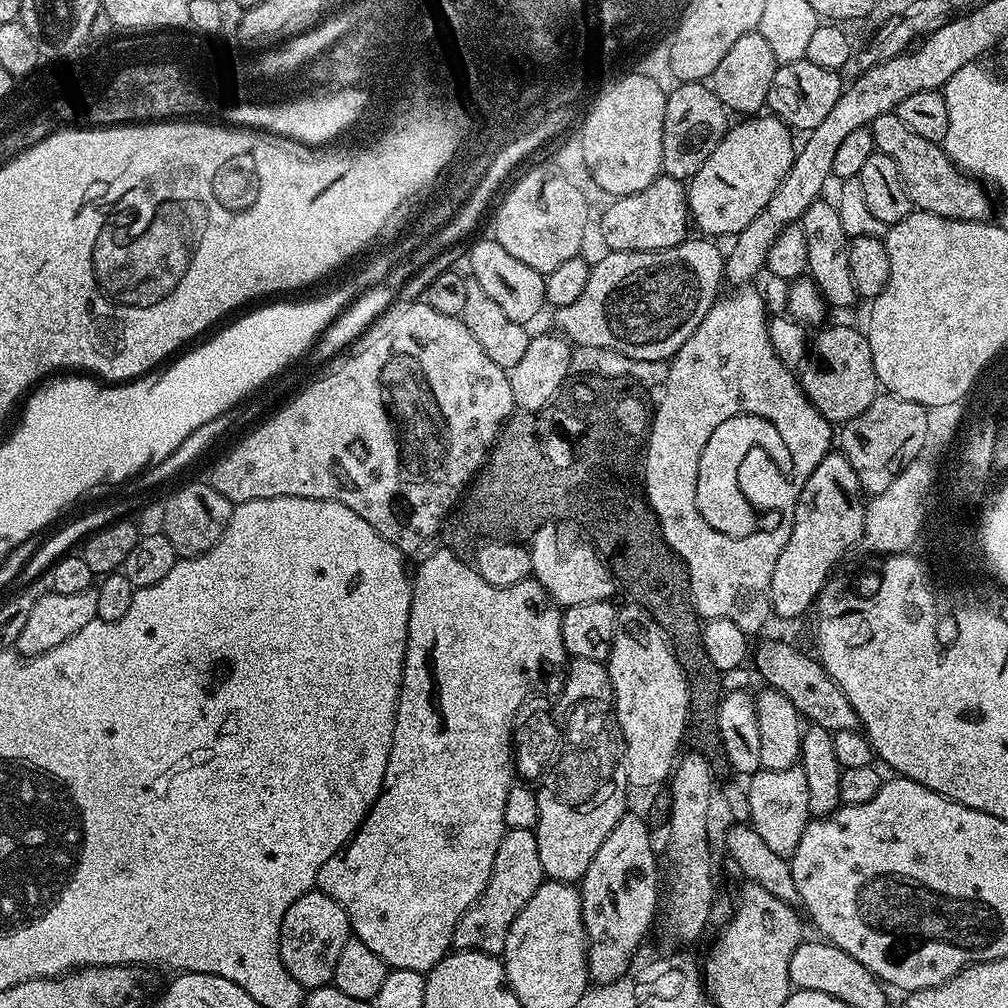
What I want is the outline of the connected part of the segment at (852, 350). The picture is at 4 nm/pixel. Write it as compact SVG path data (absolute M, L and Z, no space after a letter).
M836 324L833 328L821 327L817 336L813 335L807 357L799 369L798 379L800 389L806 398L826 419L836 426L843 426L850 418L862 414L870 402L878 395L878 381L874 370L874 358L870 354L870 342L863 331L856 328L847 328L844 324Z

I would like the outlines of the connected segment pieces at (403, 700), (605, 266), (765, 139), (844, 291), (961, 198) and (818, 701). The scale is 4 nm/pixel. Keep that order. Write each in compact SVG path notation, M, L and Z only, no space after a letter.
M439 550L428 556L414 572L412 580L412 601L410 602L410 622L408 641L404 651L404 673L400 683L400 700L396 704L396 721L390 746L390 758L386 762L384 786L380 797L372 803L372 809L364 817L360 829L343 848L334 853L318 870L316 888L330 898L334 898L346 910L348 922L355 939L366 942L378 958L382 958L389 969L405 968L415 972L428 973L431 968L453 947L452 935L460 921L460 915L486 890L494 870L494 858L504 833L506 814L506 794L510 794L512 777L512 752L514 737L512 725L516 723L516 711L524 707L530 693L544 680L544 667L547 664L563 665L566 660L562 630L560 629L561 609L548 599L546 590L534 578L518 582L514 586L494 586L480 577L471 563L463 564L461 557L449 550Z
M689 238L678 246L657 252L604 254L597 264L591 265L582 295L570 302L570 306L555 309L556 324L561 328L557 329L576 346L581 344L591 350L609 348L635 360L671 360L682 342L698 330L702 318L706 318L710 306L722 292L720 284L724 280L725 253L719 252L711 239L699 239Z
M756 114L751 118L744 118L741 124L733 123L728 131L724 133L722 142L714 146L714 154L702 162L702 166L696 171L690 183L687 185L688 215L701 228L703 235L708 238L716 236L735 237L737 232L746 230L754 218L770 202L774 190L782 186L782 178L790 174L790 166L794 162L798 151L797 145L792 145L793 133L783 120L771 114Z
M821 198L811 204L803 218L798 221L802 234L806 234L807 275L824 295L825 305L836 308L848 308L858 300L854 278L850 278L849 236L842 230L841 219L836 213L835 203Z
M895 112L878 114L870 127L876 151L894 158L894 166L898 166L898 174L902 174L906 194L919 211L951 220L987 221L991 212L993 215L994 200L988 197L989 189L975 176L961 172L937 141L914 134L914 130L910 130L910 126L906 126Z
M768 644L757 652L755 649L754 660L755 656L756 668L765 680L763 683L790 698L796 711L808 724L817 724L831 733L860 728L860 719L854 706L850 706L850 698L842 694L834 678L830 678L828 671L820 665L819 659L806 656L792 644Z

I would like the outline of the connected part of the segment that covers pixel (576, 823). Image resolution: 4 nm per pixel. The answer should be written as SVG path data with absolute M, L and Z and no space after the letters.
M626 766L616 772L616 780L612 780L612 788L607 788L606 795L600 799L600 808L592 808L592 812L571 812L569 808L560 808L556 800L536 792L538 798L538 822L534 829L538 842L538 858L542 858L542 870L550 880L579 882L583 880L590 862L594 862L594 854L598 854L598 846L606 842L606 834L618 826L618 822L626 815L624 803L628 800L630 785L626 778Z

